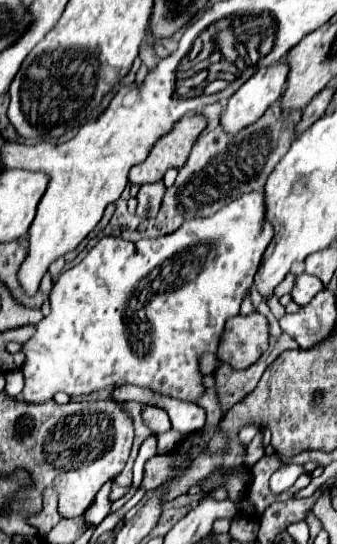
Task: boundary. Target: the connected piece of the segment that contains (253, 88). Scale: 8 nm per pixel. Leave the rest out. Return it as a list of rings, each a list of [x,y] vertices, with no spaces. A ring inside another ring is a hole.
[[[278,63],[272,67],[258,69],[230,99],[220,115],[220,127],[228,135],[240,133],[244,127],[256,123],[264,111],[278,101],[284,93],[288,67],[286,63]]]

